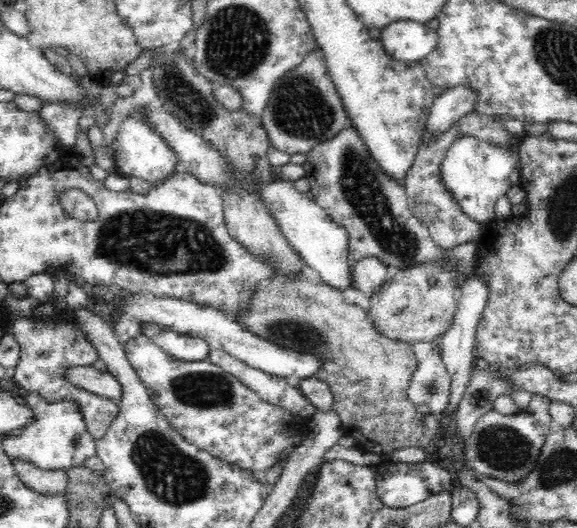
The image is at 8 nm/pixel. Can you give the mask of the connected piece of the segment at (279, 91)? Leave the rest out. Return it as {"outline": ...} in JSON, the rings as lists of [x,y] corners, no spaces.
{"outline":[[[320,49],[311,51],[294,69],[284,73],[276,82],[272,96],[260,116],[264,129],[267,129],[268,137],[271,138],[271,147],[290,155],[294,153],[308,153],[319,143],[331,140],[344,127],[348,127],[350,121],[336,85],[327,72],[324,52]]]}

